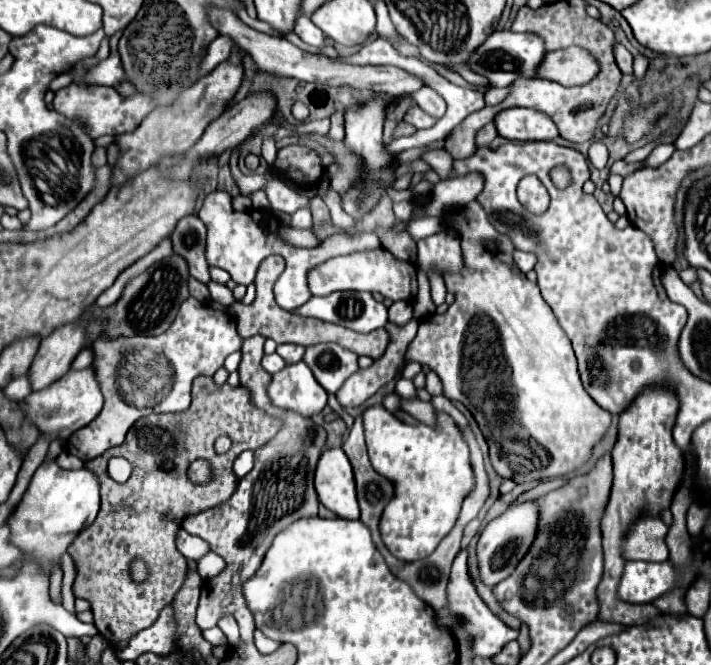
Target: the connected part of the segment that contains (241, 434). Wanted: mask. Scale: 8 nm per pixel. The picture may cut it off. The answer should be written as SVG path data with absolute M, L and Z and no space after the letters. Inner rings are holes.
M199 376L193 380L191 396L193 396L191 406L185 412L143 416L129 428L127 442L123 442L121 446L109 448L105 454L85 462L85 468L91 470L101 482L101 510L97 514L97 520L85 530L81 530L81 534L77 534L75 542L69 546L69 554L77 568L73 594L77 598L85 598L91 604L95 626L99 634L109 642L109 646L125 646L125 642L129 642L133 634L137 634L143 628L149 628L157 620L159 612L173 600L173 594L181 588L181 582L185 580L185 574L187 574L185 556L175 546L175 534L183 518L229 500L233 490L237 488L237 476L231 470L233 460L245 450L263 446L281 428L281 422L277 422L275 418L269 418L269 414L265 414L263 410L255 410L255 406L249 402L249 392L241 386L231 388L223 384L221 388L217 388L213 384L213 378ZM219 436L229 436L233 442L229 452L225 454L217 454L213 448ZM111 456L123 456L131 462L133 472L125 484L117 484L115 480L109 478L107 462ZM199 458L207 460L213 472L213 480L207 484L193 484L187 478L189 464ZM133 558L147 560L149 578L143 584L135 584L129 576L129 562Z

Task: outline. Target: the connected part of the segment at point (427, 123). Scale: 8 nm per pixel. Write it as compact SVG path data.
M411 106L405 114L405 122L413 124L415 128L431 128L431 116L423 112L419 106Z

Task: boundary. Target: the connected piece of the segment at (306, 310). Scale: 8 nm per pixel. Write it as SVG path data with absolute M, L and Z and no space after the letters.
M333 292L329 296L313 296L295 314L319 318L349 330L367 334L387 324L387 308L369 292Z

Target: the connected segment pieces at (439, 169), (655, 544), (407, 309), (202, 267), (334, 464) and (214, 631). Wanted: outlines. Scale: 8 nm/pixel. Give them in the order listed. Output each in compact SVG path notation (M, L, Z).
M444 149L442 150L430 150L423 154L421 159L429 164L440 176L441 180L447 178L447 175L452 168L453 158Z
M639 518L631 524L629 534L623 542L623 556L627 560L647 560L647 562L663 562L669 558L669 550L665 546L667 526L657 518Z
M393 302L389 308L389 322L395 326L405 326L413 318L413 310L409 302Z
M193 214L179 220L175 230L171 232L173 252L187 260L189 274L199 282L207 284L209 278L209 264L205 260L205 224Z
M331 448L321 454L315 470L315 490L319 502L337 516L347 520L359 518L353 468L341 448Z
M209 628L207 630L203 630L203 637L207 638L213 646L221 646L221 644L227 644L227 638L225 638L225 634L221 632L220 628Z

